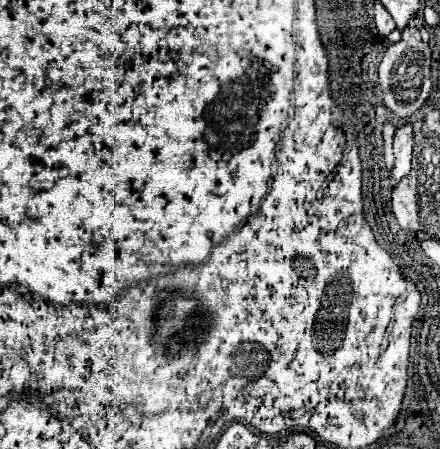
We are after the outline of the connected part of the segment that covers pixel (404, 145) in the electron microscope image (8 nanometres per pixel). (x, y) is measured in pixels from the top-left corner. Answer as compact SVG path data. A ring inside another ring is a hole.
M398 127L394 133L394 167L392 167L392 179L400 181L410 171L410 159L412 159L412 127Z

